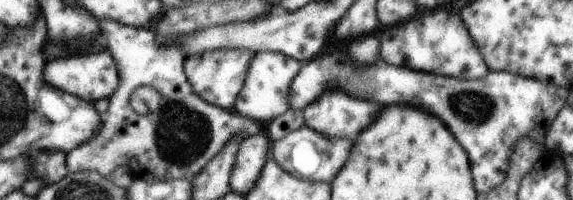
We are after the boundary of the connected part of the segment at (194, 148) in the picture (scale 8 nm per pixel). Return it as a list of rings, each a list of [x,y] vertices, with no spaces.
[[[116,20],[98,21],[103,42],[107,44],[117,70],[119,86],[112,94],[109,108],[101,116],[101,128],[86,143],[76,146],[68,152],[66,163],[71,173],[95,171],[108,177],[118,166],[128,166],[135,179],[158,181],[163,179],[192,180],[207,163],[241,132],[245,138],[259,132],[259,124],[247,119],[234,110],[222,109],[205,102],[192,88],[183,72],[184,53],[177,46],[157,46],[156,35],[151,31],[131,28]]]

